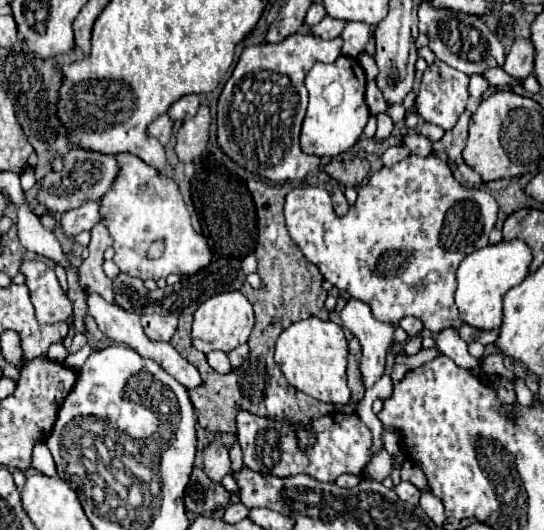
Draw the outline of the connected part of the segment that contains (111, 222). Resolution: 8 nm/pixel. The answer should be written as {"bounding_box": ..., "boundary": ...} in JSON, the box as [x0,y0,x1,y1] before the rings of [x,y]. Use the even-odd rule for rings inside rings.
{"bounding_box":[101,153,211,281],"boundary":[[[129,153],[117,155],[117,161],[121,163],[117,183],[113,183],[113,187],[101,199],[101,215],[115,241],[113,243],[115,265],[123,273],[129,273],[139,279],[155,279],[155,281],[171,273],[191,275],[207,267],[211,261],[207,239],[193,231],[177,183],[161,175],[157,169],[145,165],[135,155]],[[159,239],[165,241],[163,255],[159,259],[147,259],[145,251],[153,241]]]}

